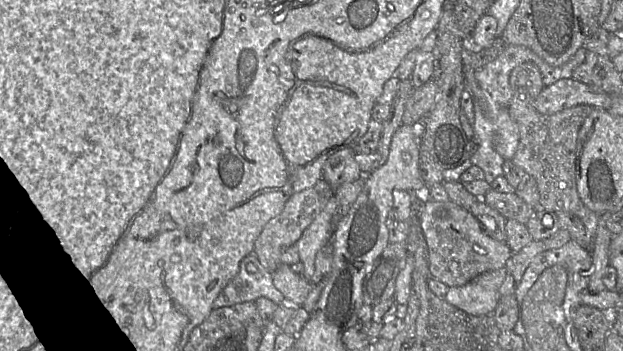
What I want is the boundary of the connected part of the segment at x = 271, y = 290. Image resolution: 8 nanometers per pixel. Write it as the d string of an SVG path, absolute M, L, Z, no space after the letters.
M251 253L240 263L236 276L222 289L212 303L212 310L265 297L280 306L284 295L273 284L273 273L266 270Z

